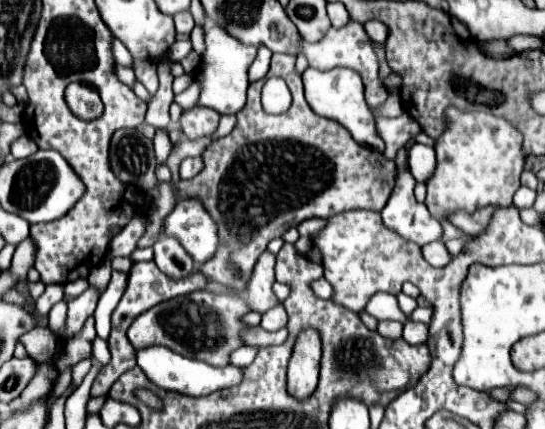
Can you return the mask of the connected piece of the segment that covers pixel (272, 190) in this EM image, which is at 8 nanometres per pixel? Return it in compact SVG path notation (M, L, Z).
M273 55L271 69L267 77L283 77L291 95L293 103L287 113L283 115L269 115L261 107L261 87L265 79L251 83L247 89L247 103L237 113L237 125L235 129L221 139L215 139L203 153L205 169L189 179L179 179L175 187L175 199L177 203L183 199L199 199L205 211L211 215L211 219L217 225L219 235L219 247L215 255L205 261L199 267L199 273L207 275L209 281L215 281L219 285L225 285L227 289L233 289L237 293L243 293L249 285L253 267L259 259L259 255L267 249L271 239L281 237L287 229L297 227L305 219L321 217L329 219L343 211L353 209L371 209L381 211L393 191L397 165L389 159L385 159L379 151L373 151L369 147L359 145L341 123L335 123L333 119L321 117L311 111L303 97L303 83L301 77L295 71L295 57L293 55Z

